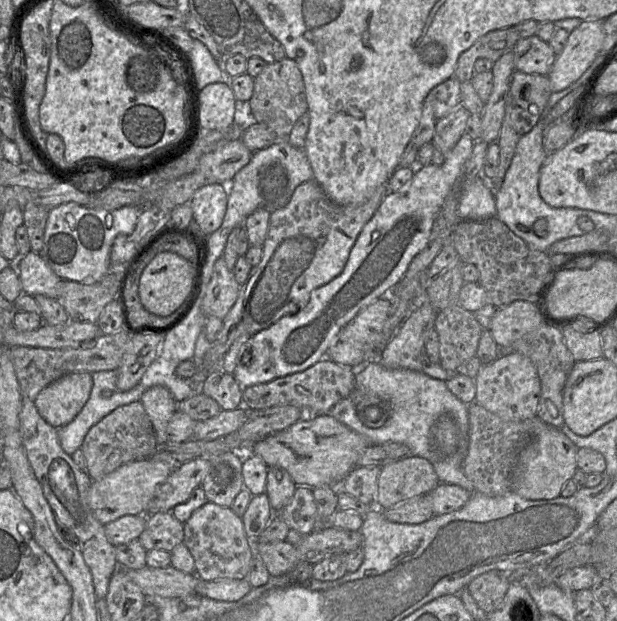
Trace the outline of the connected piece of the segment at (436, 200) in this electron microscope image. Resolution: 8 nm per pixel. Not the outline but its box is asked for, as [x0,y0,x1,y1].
[233,134,474,387]

